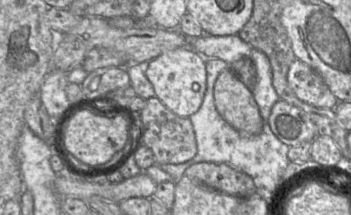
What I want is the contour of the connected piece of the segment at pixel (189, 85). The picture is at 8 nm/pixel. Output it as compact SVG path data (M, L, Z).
M185 46L164 52L145 65L145 74L153 85L155 96L176 115L189 118L201 107L207 72L205 58L194 49Z

